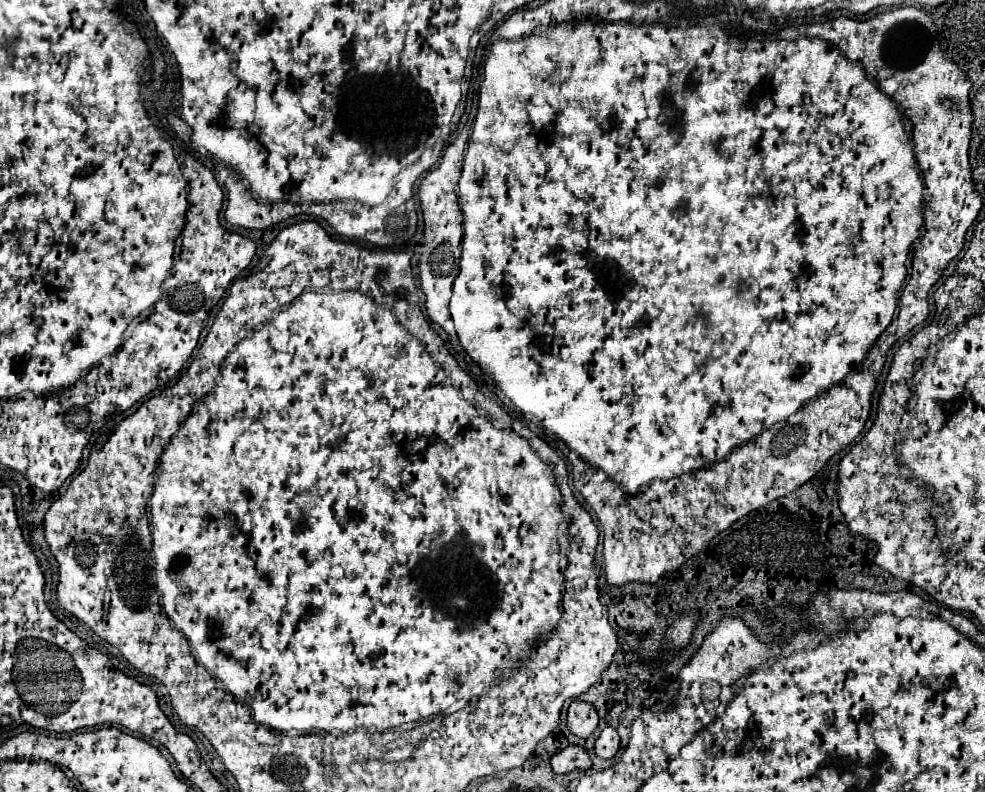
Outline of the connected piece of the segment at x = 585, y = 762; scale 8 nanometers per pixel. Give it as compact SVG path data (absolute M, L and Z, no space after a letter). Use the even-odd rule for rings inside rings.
M567 746L559 750L551 758L551 768L555 774L567 774L573 770L589 770L591 768L591 758L585 746Z

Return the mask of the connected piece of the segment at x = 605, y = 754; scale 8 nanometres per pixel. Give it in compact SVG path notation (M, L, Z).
M607 726L595 742L595 754L599 758L613 758L617 752L619 752L619 734L615 728Z

